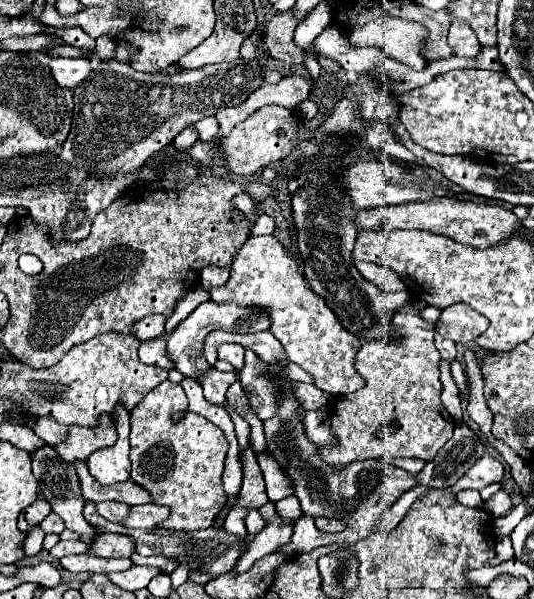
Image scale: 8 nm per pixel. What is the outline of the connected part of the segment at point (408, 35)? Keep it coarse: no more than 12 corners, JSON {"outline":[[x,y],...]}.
{"outline":[[382,16],[352,28],[356,46],[380,46],[422,72],[428,30],[412,20]]}

